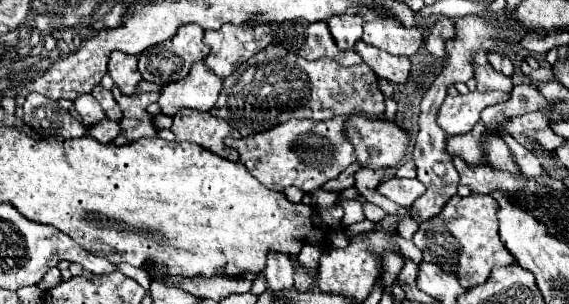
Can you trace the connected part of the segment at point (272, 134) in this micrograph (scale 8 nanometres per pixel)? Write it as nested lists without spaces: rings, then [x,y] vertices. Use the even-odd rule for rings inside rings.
[[[331,117],[321,123],[291,119],[269,131],[233,141],[231,145],[239,153],[247,171],[267,189],[283,191],[293,185],[307,193],[311,189],[319,189],[323,183],[335,179],[341,171],[355,163],[353,145],[349,145],[349,139],[341,133],[341,129],[345,129],[345,117]]]

